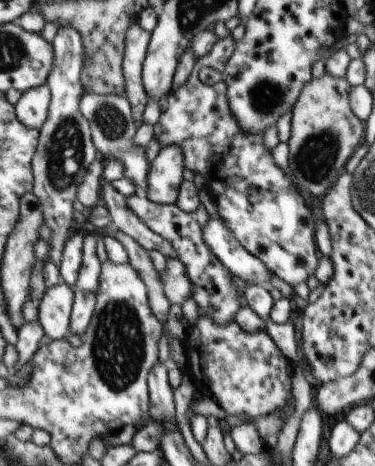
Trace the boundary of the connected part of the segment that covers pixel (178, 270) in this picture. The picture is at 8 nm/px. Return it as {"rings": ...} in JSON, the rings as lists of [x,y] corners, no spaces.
{"rings":[[[167,257],[165,269],[160,271],[159,276],[171,306],[181,306],[184,300],[192,297],[192,283],[186,275],[185,265],[179,258]]]}

